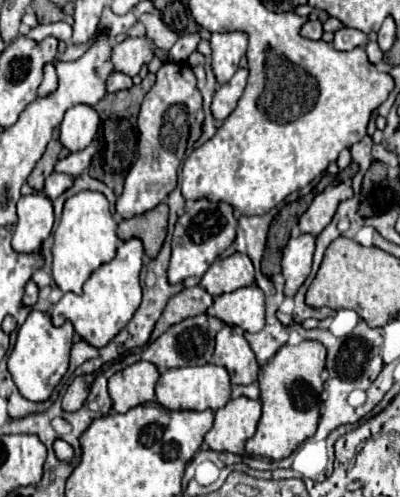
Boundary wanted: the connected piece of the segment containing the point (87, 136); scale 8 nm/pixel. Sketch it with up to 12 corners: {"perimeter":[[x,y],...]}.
{"perimeter":[[90,105],[70,107],[60,141],[72,153],[96,137],[100,117]]}

